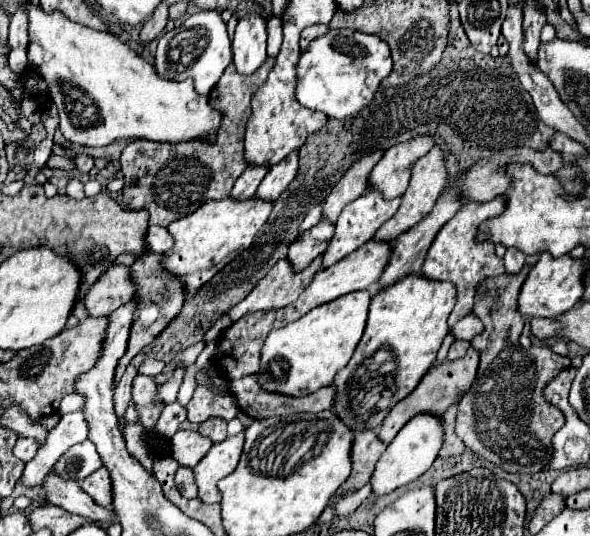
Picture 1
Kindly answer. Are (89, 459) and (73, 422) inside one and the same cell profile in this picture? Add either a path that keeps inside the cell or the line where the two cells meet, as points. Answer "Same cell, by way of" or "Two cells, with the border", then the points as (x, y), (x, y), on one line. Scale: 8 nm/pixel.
Two cells, with the border (53, 470), (56, 461), (61, 459), (62, 455), (72, 445), (80, 444), (88, 438)

